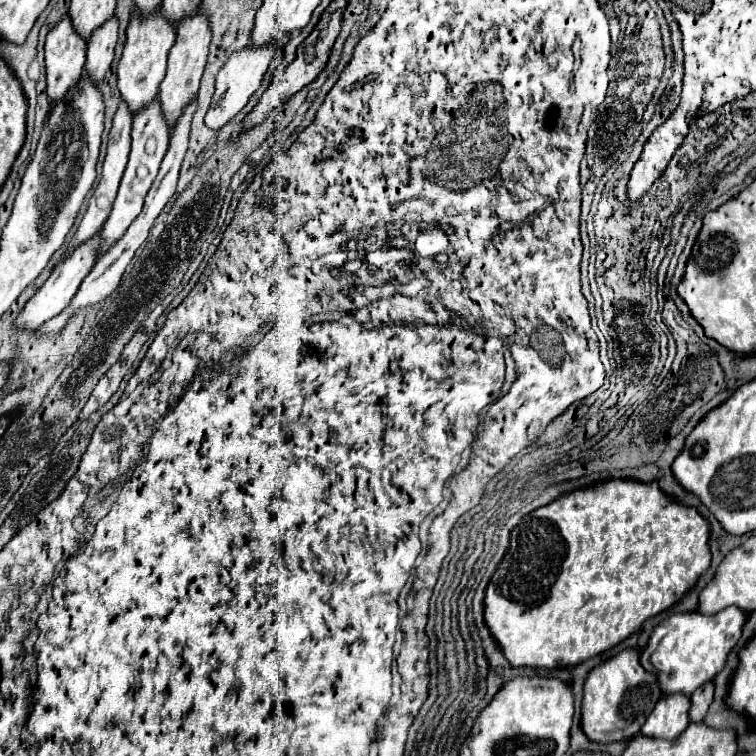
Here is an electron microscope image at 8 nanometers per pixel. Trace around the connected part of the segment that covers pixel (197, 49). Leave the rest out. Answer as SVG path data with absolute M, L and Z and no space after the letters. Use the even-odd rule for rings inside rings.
M195 14L193 18L187 18L177 28L177 40L169 52L167 62L167 74L159 86L159 102L163 102L163 118L167 118L167 126L175 126L175 118L183 114L183 106L191 102L191 98L197 96L199 80L207 62L207 46L211 40L211 30L207 26L207 18L203 14Z

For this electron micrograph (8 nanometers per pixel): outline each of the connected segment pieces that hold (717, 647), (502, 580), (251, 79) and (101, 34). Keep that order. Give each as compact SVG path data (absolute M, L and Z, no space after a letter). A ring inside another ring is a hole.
M735 606L725 608L713 616L697 612L673 614L653 630L647 648L641 652L641 664L647 672L653 672L659 678L661 690L665 694L681 692L689 696L699 686L703 686L703 682L713 680L715 674L723 670L729 652L741 638L745 620L745 612Z
M607 480L601 484L595 484L591 488L581 488L569 494L559 496L551 504L537 508L529 516L521 520L519 526L511 530L511 544L509 550L499 564L497 572L493 574L487 592L485 592L485 622L499 642L505 658L511 662L511 666L531 666L531 668L573 668L613 646L629 638L631 634L639 632L645 620L657 616L659 612L669 610L673 604L677 604L697 582L697 578L709 568L711 564L711 552L709 552L709 526L703 520L703 516L691 508L683 506L677 500L669 498L659 484L653 480L649 484L637 482L637 480Z
M283 38L283 42L279 42L279 46L275 46L275 50L267 50L267 46L263 46L263 50L255 50L255 46L249 44L243 50L237 50L235 54L231 54L231 58L227 58L227 62L223 64L223 68L219 70L219 74L215 78L215 94L213 94L211 106L207 110L207 116L205 116L205 124L209 128L221 128L221 126L225 126L249 102L249 98L253 96L253 92L261 86L263 74L267 72L269 62L273 60L275 52L281 46L285 46L289 40L291 38Z
M113 16L107 20L99 30L93 32L89 44L87 44L87 62L83 74L91 78L91 82L101 84L111 62L113 62L113 50L117 46L117 18Z

